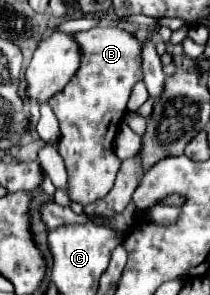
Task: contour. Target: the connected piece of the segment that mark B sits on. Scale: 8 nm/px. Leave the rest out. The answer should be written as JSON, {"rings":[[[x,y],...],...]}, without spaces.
{"rings":[[[95,26],[87,32],[77,32],[75,38],[83,50],[81,66],[69,84],[49,100],[49,106],[61,126],[57,150],[69,174],[69,196],[73,202],[87,206],[107,196],[121,166],[113,152],[113,138],[127,112],[133,86],[143,80],[143,42],[117,26]]]}

